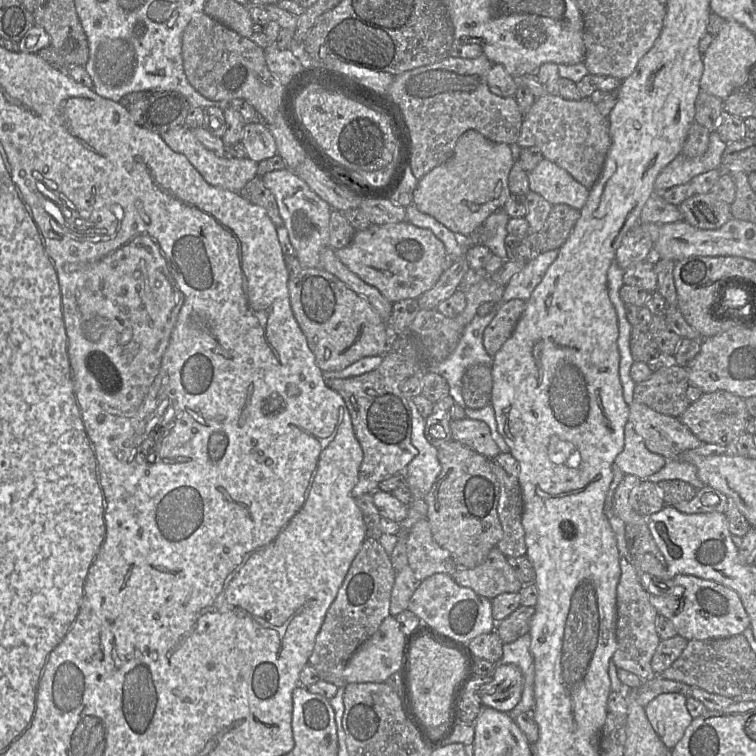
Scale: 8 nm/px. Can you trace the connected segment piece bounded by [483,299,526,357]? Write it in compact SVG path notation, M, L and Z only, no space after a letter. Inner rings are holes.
M512 299L500 306L483 333L483 345L488 355L494 357L509 339L525 308L526 301L521 299Z

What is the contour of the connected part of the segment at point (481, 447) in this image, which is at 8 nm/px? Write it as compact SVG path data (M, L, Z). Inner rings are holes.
M464 418L451 420L451 437L488 459L501 453L499 447L492 439L488 425L480 420Z

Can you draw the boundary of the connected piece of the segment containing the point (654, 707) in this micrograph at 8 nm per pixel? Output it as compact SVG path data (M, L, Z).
M677 693L660 694L645 706L653 730L669 749L681 740L693 718L686 707L687 697Z

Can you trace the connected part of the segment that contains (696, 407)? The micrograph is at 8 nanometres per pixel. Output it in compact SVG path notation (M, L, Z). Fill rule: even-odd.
M716 391L703 393L697 401L688 406L679 418L702 443L728 446L743 432L746 432L746 424L750 415L745 399L728 391Z

